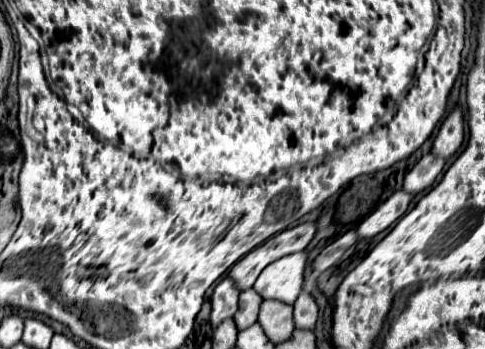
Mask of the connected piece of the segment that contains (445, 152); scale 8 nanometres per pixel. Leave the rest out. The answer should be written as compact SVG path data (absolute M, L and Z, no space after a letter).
M457 107L439 127L439 133L433 141L431 153L441 159L449 159L463 143L463 117L461 107Z

